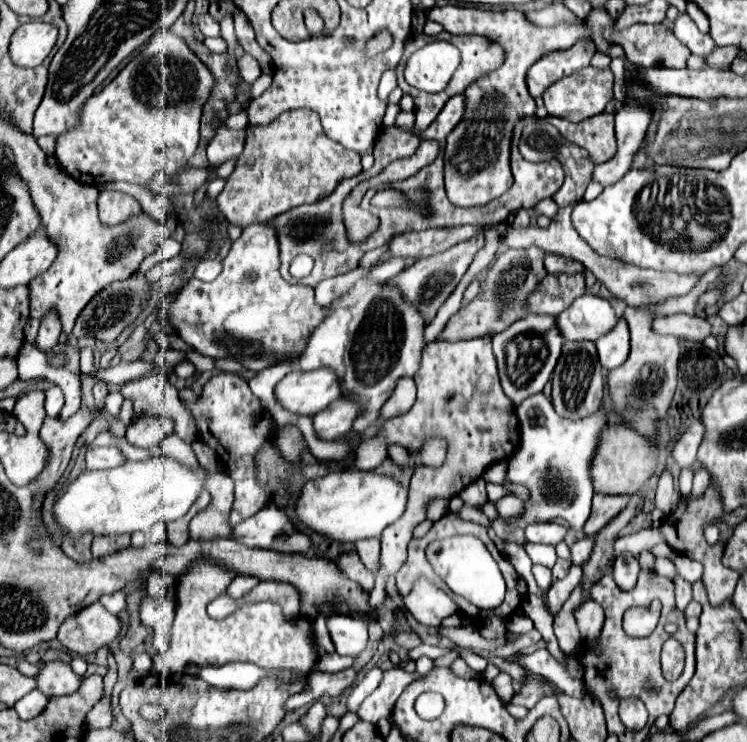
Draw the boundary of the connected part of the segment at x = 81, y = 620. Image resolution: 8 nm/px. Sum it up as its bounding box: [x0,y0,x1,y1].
[58,603,122,655]

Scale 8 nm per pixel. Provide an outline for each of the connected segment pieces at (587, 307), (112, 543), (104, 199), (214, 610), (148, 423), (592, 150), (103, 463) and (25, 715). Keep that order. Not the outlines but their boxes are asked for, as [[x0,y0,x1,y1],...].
[[556,295,618,341],[92,535,130,557],[98,191,140,225],[208,593,238,619],[126,415,174,449],[546,113,616,165],[86,447,124,469],[14,691,48,721]]

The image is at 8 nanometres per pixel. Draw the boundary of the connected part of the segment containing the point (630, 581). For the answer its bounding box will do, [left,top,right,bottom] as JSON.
[612,557,640,591]

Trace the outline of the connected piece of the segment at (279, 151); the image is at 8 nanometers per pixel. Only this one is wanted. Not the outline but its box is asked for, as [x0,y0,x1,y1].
[216,109,360,227]

